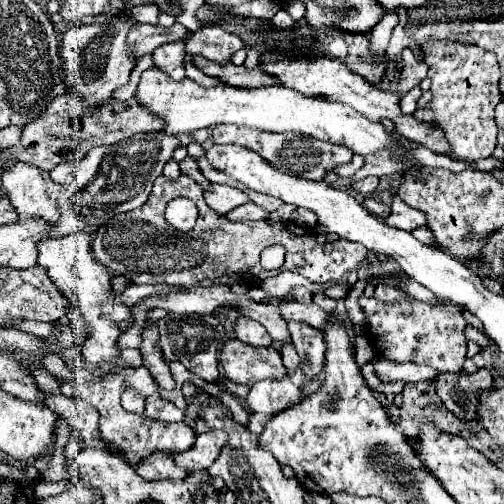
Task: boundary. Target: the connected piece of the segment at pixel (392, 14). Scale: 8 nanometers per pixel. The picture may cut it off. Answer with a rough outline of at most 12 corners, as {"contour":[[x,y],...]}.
{"contour":[[396,9],[372,27],[372,53],[382,55],[392,29],[398,25]]}

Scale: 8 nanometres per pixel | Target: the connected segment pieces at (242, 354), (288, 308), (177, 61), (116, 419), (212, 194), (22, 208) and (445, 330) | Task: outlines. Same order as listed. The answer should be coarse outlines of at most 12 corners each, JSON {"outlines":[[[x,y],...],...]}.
{"outlines":[[[230,339],[222,349],[226,379],[248,385],[286,377],[282,355]],[[288,301],[281,313],[287,322],[299,321],[321,329],[327,313],[313,302]],[[184,43],[156,47],[154,65],[184,79]],[[146,367],[76,383],[100,413],[100,435],[132,465],[152,451],[183,452],[190,425],[152,421],[122,409],[133,388],[158,386]],[[210,185],[204,199],[216,213],[226,215],[250,203],[242,189]],[[24,161],[4,169],[2,185],[20,217],[58,221],[62,187]],[[360,297],[378,353],[458,373],[454,303]]]}

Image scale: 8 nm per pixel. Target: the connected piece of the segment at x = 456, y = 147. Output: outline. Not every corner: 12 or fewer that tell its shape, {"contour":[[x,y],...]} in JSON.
{"contour":[[420,45],[432,101],[414,119],[456,159],[490,157],[502,99],[496,55]]}

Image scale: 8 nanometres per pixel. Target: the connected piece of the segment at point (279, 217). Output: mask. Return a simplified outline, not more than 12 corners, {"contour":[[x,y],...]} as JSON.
{"contour":[[284,204],[280,209],[269,214],[275,222],[288,221],[296,210],[292,204]]}

